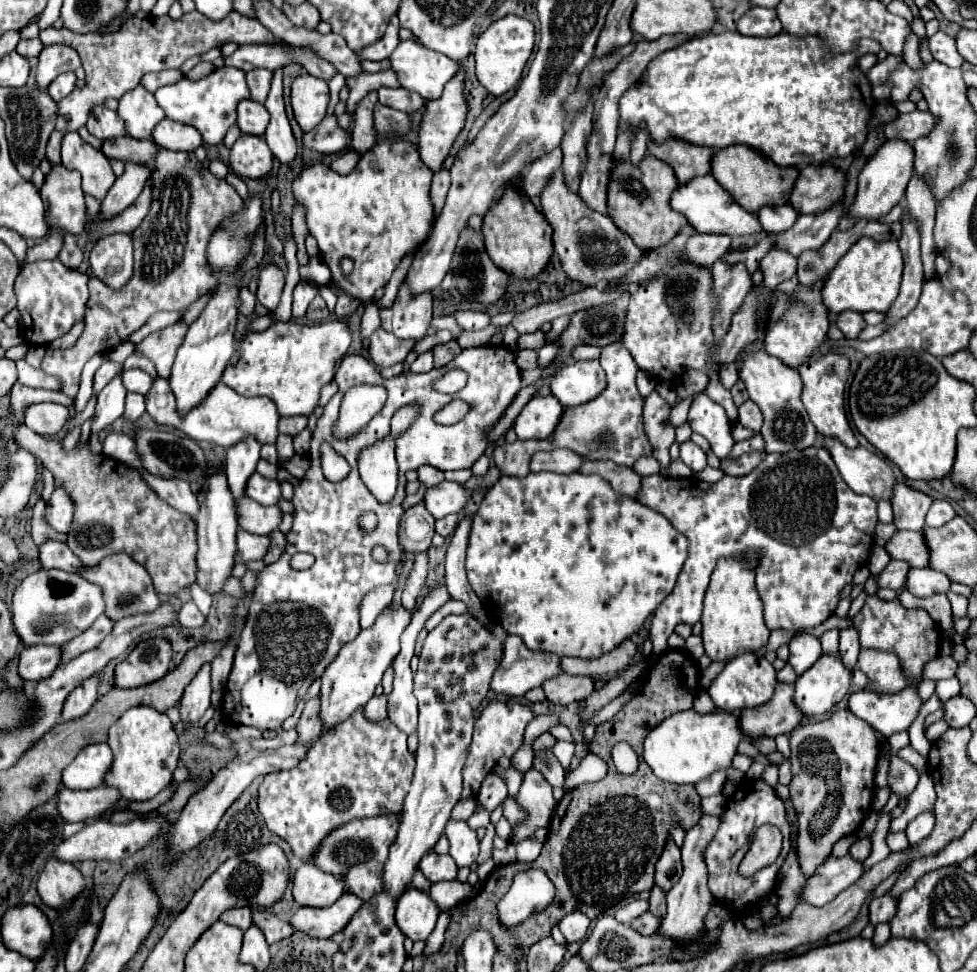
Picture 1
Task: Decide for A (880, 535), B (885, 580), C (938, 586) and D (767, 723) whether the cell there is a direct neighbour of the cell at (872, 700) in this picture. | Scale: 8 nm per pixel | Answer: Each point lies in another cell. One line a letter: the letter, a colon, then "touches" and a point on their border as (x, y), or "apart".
A: apart
B: apart
C: apart
D: apart

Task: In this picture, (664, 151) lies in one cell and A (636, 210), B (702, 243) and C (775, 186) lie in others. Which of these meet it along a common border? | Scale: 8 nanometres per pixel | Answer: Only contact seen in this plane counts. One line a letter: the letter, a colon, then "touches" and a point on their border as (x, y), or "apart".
A: touches (668, 165)
B: apart
C: touches (711, 161)

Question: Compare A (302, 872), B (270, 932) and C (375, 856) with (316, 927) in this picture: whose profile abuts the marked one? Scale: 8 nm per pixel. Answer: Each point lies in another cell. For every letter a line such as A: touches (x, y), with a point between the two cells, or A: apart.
A: touches (320, 906)
B: touches (290, 924)
C: touches (356, 895)

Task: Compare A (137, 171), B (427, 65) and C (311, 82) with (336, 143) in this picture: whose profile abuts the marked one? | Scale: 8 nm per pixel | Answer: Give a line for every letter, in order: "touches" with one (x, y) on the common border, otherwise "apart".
A: apart
B: apart
C: touches (315, 127)

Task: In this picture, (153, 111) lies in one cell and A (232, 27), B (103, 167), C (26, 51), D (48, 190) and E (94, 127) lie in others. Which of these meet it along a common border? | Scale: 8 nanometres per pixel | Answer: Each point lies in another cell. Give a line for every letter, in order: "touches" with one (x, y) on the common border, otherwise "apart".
A: touches (129, 90)
B: apart
C: apart
D: apart
E: touches (123, 120)

